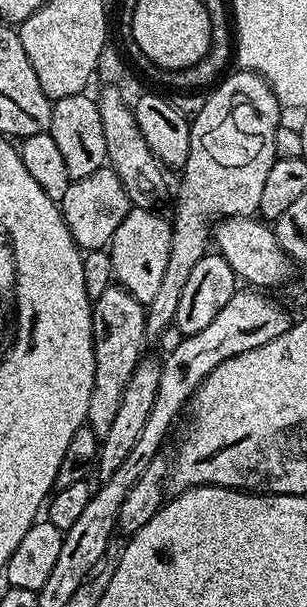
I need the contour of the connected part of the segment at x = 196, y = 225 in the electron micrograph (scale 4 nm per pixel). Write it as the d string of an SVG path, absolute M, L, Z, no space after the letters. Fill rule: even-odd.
M235 69L212 91L215 92L204 98L201 113L197 113L190 120L189 157L181 168L183 180L179 183L179 196L175 199L175 219L173 218L169 265L165 265L165 277L161 277L161 285L157 288L157 294L153 296L153 301L146 304L145 307L147 337L151 341L158 340L159 334L166 327L174 324L177 305L181 301L181 292L184 291L185 284L193 274L193 265L197 265L197 261L201 261L201 257L208 254L209 244L213 239L213 224L229 217L251 217L258 212L261 205L261 192L265 189L269 169L276 160L273 137L275 130L281 125L281 119L279 119L281 105L272 93L270 85L253 71Z

